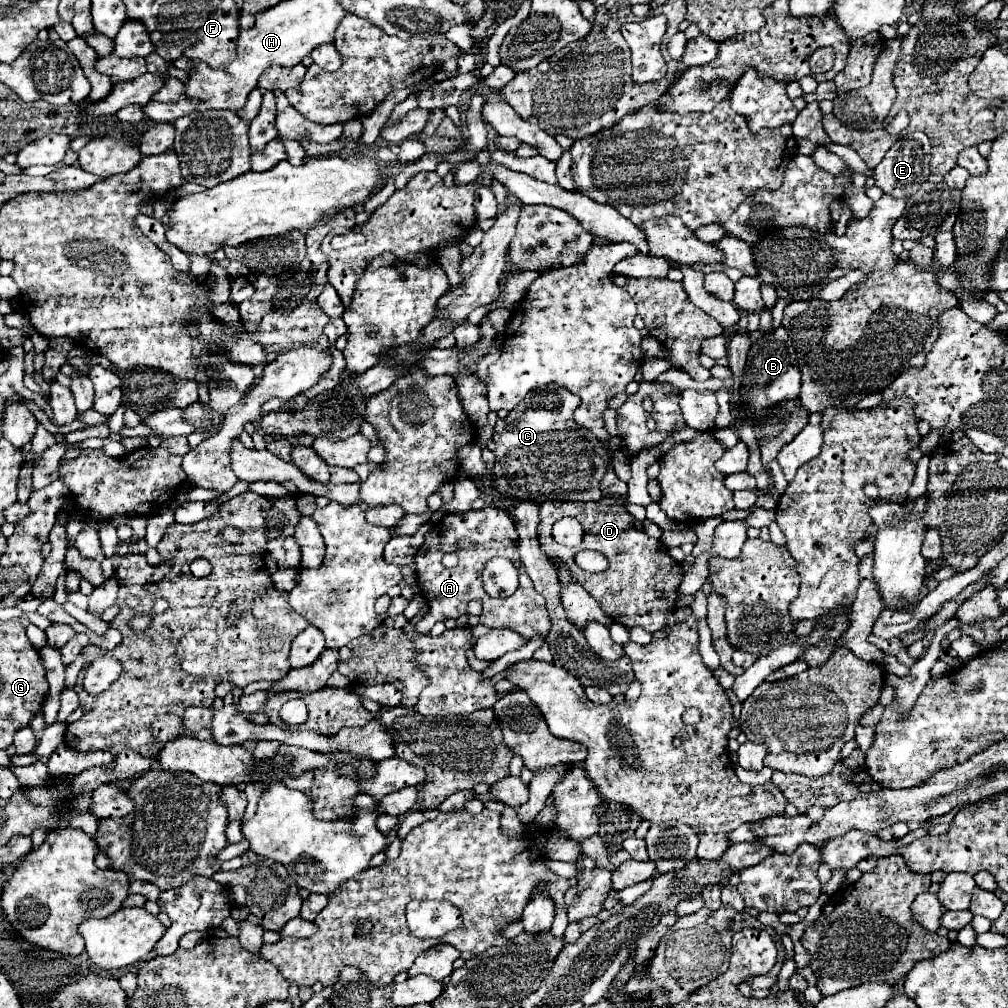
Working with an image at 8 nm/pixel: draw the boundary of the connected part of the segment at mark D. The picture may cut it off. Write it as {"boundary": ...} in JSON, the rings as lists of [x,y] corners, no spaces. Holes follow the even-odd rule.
{"boundary":[[[547,500],[539,506],[540,523],[537,528],[538,540],[542,551],[549,560],[563,560],[571,574],[585,586],[585,590],[599,602],[599,606],[609,614],[617,624],[625,628],[641,626],[647,632],[657,632],[667,624],[667,612],[677,600],[677,586],[683,578],[681,566],[667,554],[667,548],[661,540],[649,538],[645,532],[635,528],[635,518],[619,504],[601,504],[601,502],[561,502]],[[563,516],[573,516],[581,522],[585,534],[581,550],[595,550],[609,558],[609,568],[599,574],[581,570],[575,564],[577,548],[565,548],[555,542],[552,527],[555,520]]]}

